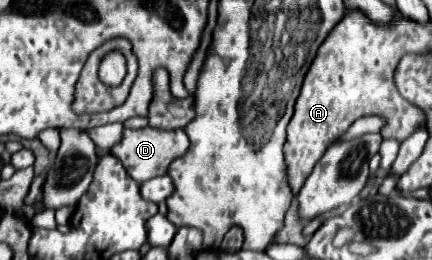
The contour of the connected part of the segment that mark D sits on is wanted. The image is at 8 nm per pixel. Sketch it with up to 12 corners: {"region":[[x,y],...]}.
{"region":[[124,128],[112,154],[136,182],[166,174],[190,140],[180,128]]}

